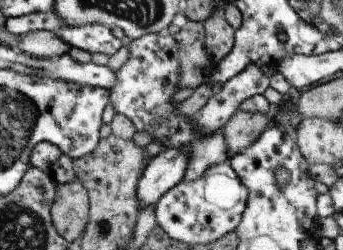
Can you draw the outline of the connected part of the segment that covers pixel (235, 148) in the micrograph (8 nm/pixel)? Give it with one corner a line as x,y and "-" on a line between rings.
241,109
235,112
222,128
230,158
249,148
267,128
267,124
269,124
269,115
262,112
252,113

